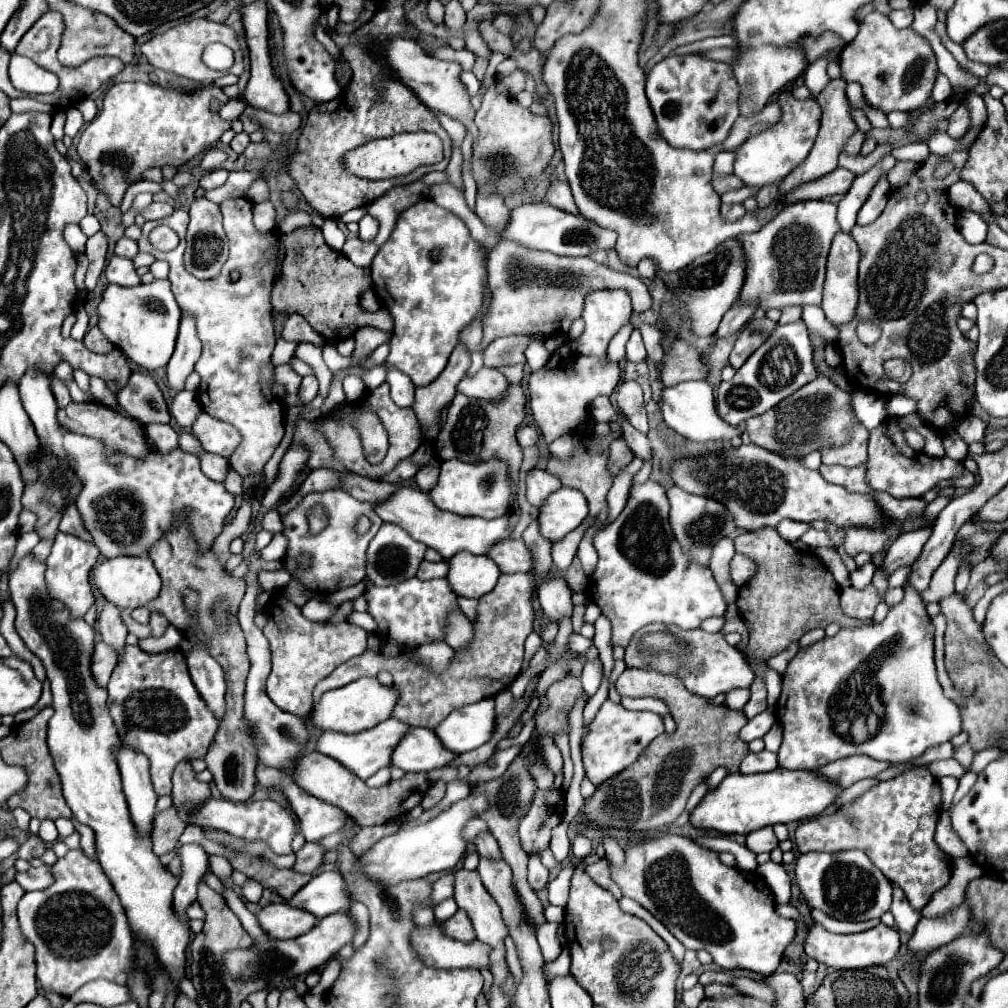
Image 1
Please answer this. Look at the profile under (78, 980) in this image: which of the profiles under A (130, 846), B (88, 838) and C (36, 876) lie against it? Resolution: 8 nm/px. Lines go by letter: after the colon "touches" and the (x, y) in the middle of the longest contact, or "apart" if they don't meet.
A: touches (120, 903)
B: touches (87, 856)
C: touches (48, 885)

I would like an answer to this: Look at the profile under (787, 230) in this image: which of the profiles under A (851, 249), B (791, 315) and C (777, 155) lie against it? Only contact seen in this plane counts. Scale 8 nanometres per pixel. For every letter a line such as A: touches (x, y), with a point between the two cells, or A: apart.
A: touches (825, 267)
B: touches (791, 305)
C: apart

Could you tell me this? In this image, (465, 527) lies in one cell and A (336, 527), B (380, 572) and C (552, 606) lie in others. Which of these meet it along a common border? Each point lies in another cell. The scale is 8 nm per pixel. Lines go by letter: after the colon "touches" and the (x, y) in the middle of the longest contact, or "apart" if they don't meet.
A: touches (376, 513)
B: touches (407, 533)
C: apart

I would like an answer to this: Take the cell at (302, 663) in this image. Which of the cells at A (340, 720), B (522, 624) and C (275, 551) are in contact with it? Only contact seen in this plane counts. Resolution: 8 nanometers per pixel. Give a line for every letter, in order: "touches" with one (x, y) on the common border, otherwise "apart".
A: touches (310, 709)
B: touches (333, 670)
C: apart

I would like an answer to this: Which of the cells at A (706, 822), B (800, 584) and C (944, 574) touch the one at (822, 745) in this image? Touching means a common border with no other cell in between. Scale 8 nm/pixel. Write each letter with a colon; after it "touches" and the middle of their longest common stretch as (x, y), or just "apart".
A: touches (796, 769)
B: touches (857, 626)
C: touches (921, 598)

